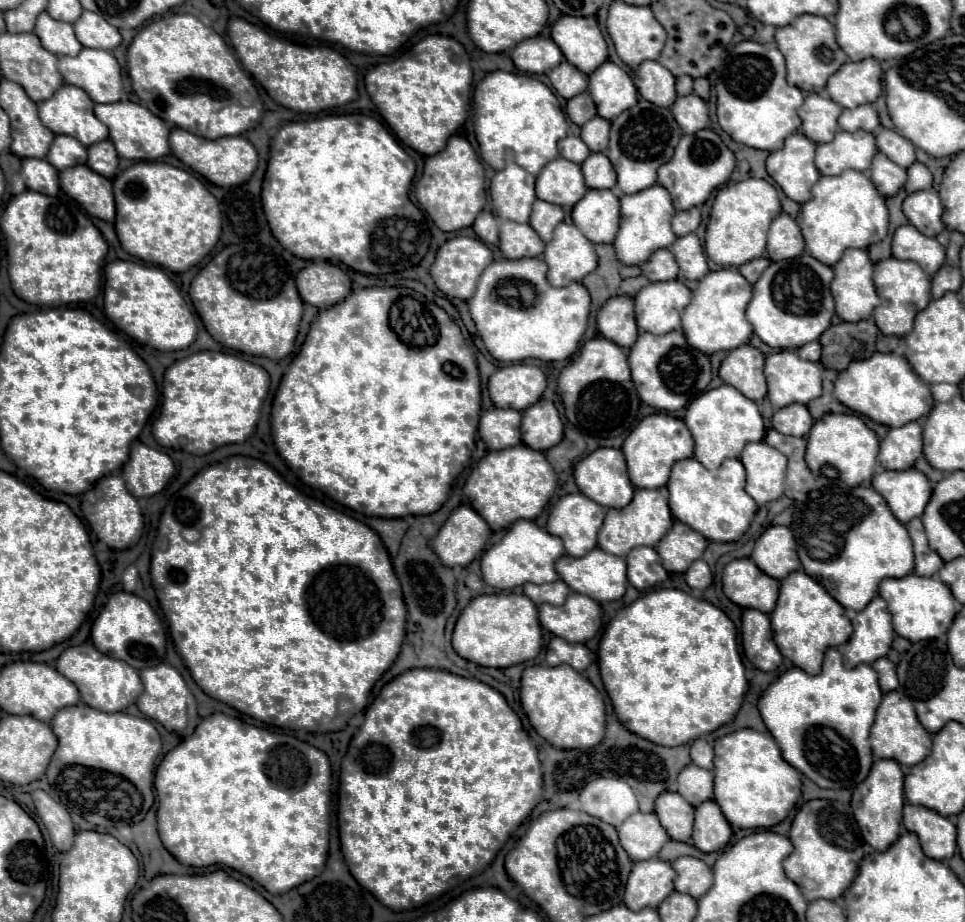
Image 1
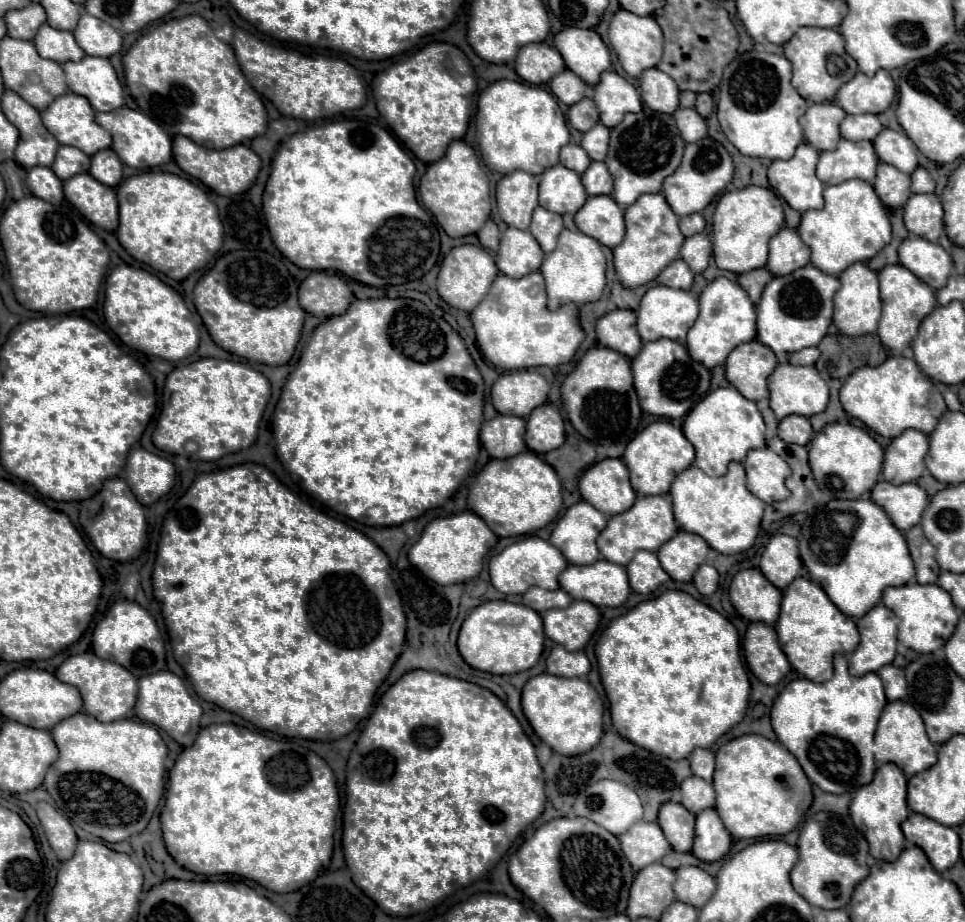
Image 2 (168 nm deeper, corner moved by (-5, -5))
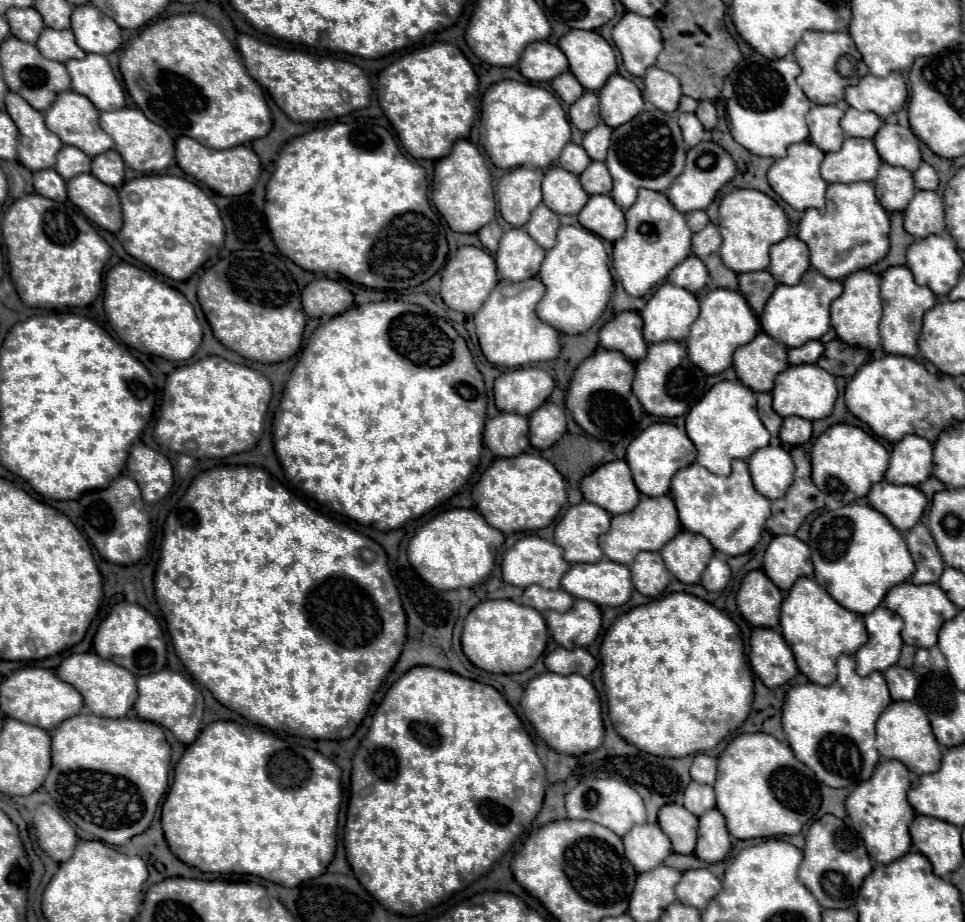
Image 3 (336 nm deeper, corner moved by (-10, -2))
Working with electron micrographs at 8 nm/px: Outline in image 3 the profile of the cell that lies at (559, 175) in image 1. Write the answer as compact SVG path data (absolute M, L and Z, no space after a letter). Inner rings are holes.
M554 166L544 174L542 194L544 204L556 214L578 214L590 198L580 186L580 178L560 166Z

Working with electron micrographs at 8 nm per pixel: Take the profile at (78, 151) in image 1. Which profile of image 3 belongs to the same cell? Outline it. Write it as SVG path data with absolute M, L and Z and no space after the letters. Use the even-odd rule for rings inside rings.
M64 146L58 154L58 162L56 162L56 172L64 178L70 180L76 174L82 172L90 172L90 164L92 158L86 156L82 150L78 150L76 146Z

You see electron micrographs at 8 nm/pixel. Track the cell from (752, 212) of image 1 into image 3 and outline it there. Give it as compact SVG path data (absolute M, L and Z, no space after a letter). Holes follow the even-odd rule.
M734 190L720 202L720 258L734 272L756 272L768 268L768 250L788 236L788 218L780 204L760 190Z

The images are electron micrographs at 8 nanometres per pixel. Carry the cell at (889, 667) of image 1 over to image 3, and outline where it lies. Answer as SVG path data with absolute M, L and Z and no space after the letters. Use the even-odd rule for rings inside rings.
M890 666L884 672L884 678L888 682L888 690L894 700L914 700L918 678L912 670L902 666Z

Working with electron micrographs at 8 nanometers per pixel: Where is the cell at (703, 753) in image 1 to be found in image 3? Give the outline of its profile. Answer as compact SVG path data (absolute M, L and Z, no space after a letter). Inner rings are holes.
M696 754L694 764L690 768L692 780L700 782L700 784L714 784L716 778L716 758L708 756L708 754Z

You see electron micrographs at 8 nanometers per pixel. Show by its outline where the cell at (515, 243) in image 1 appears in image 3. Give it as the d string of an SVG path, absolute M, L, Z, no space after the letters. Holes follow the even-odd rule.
M510 228L502 234L500 248L496 252L498 274L510 282L522 282L538 274L544 260L544 248L540 248L524 228Z

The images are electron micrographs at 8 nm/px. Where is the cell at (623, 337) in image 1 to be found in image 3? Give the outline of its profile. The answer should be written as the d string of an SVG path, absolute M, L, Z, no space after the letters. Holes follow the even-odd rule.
M638 312L616 314L600 330L600 346L608 350L620 350L628 360L636 362L646 354L646 342L642 336L642 318Z

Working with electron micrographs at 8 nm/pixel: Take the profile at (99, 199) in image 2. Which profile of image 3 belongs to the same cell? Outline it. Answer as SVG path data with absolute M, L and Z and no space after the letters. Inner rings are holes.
M78 174L68 180L68 198L82 210L82 214L96 226L118 232L122 226L122 212L118 192L94 178L92 174Z

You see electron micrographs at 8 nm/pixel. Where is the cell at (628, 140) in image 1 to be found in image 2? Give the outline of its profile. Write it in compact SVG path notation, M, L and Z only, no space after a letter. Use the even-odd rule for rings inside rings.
M643 107L643 111L637 115L633 115L633 113L627 115L615 129L611 129L611 143L609 143L609 151L605 157L605 165L609 167L609 173L611 173L613 183L615 183L613 197L615 197L617 205L627 207L643 193L659 193L665 177L669 177L679 167L681 157L683 157L683 149L685 149L685 141L679 137L679 129L677 129L671 115L657 113L657 111L651 111L647 107Z

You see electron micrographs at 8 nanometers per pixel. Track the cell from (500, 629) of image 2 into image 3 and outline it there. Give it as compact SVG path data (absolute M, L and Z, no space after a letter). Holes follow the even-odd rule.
M512 600L480 602L464 620L462 650L468 660L494 674L516 674L532 668L548 642L548 628L538 610Z

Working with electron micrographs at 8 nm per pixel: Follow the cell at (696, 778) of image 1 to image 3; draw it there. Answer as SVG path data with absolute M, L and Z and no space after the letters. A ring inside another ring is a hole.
M690 782L686 792L684 792L684 808L690 810L692 814L700 816L706 810L716 806L716 794L712 786L706 784L698 784L698 782Z

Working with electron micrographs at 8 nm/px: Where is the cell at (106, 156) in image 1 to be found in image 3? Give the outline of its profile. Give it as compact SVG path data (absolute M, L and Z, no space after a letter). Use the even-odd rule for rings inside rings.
M108 150L92 158L92 174L108 186L114 186L114 188L122 186L124 170L126 170L126 164L116 150Z

